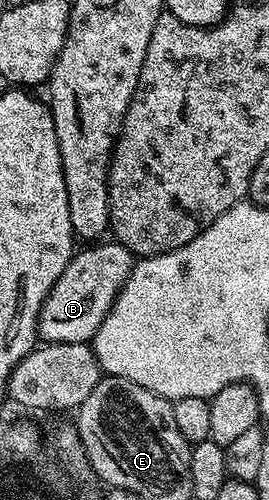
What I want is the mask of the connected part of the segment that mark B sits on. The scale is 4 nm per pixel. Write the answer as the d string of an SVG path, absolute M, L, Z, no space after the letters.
M98 241L79 250L60 273L38 315L38 338L46 343L90 343L126 284L136 259L124 244Z

